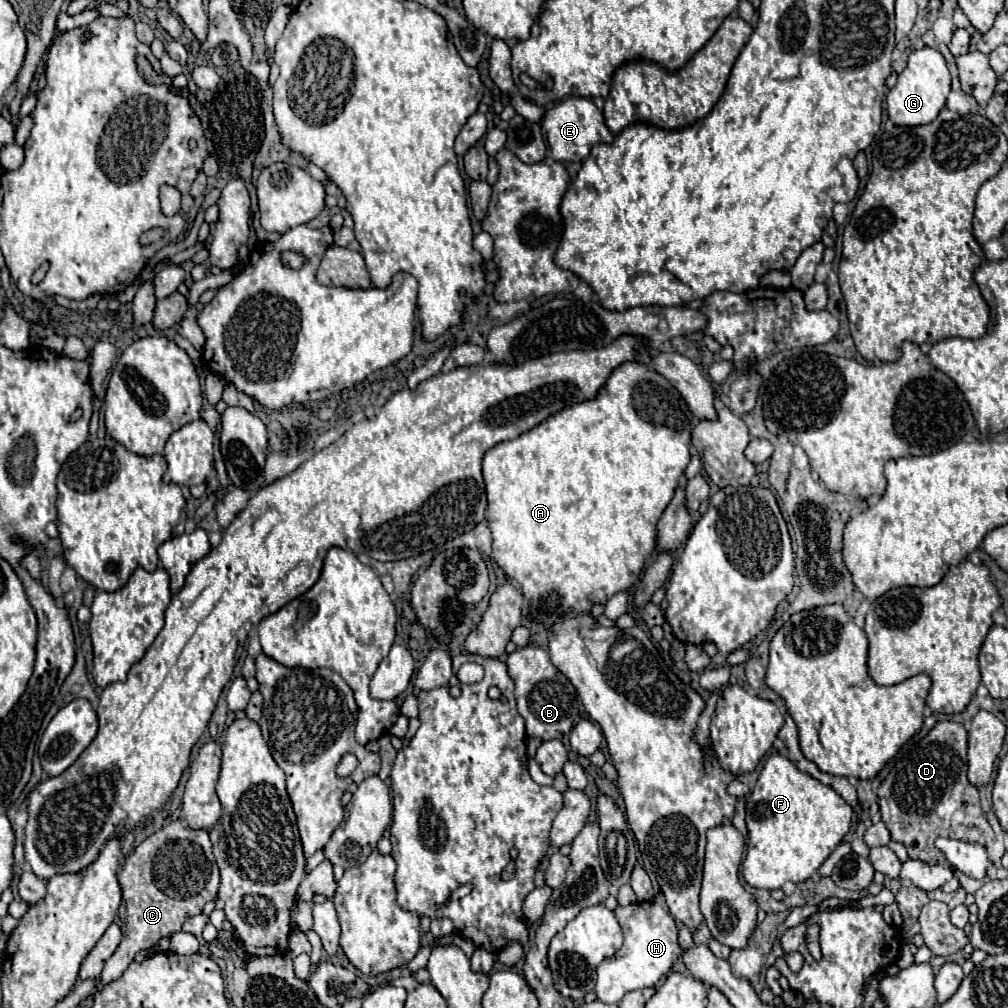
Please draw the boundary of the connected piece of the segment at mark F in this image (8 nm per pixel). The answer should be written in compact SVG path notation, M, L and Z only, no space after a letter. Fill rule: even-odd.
M773 754L765 762L763 772L751 791L749 801L746 812L749 842L747 842L747 856L743 862L743 878L753 888L775 890L787 882L801 884L809 880L829 858L829 854L839 846L839 842L851 828L853 808L831 786L823 786L819 780L811 778L809 774L799 772L797 766L783 754Z

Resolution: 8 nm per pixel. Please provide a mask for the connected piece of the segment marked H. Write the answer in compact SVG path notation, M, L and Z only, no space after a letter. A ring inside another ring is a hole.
M635 902L629 906L617 906L615 916L623 928L623 946L597 966L595 994L605 1004L617 1004L627 992L637 988L655 986L667 976L677 962L681 948L677 942L677 926L671 914L657 902Z

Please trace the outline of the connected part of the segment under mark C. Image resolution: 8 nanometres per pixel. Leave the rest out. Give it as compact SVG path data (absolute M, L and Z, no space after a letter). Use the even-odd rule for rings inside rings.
M183 818L167 824L163 830L141 842L131 856L127 856L125 866L119 872L119 886L119 926L123 930L123 940L115 954L105 962L95 992L99 992L105 984L111 984L111 980L119 980L137 952L149 950L161 938L169 938L173 932L179 932L185 918L201 914L203 906L209 900L215 900L219 888L219 868L211 852L207 830L193 830ZM157 862L161 866L159 880L155 878ZM163 890L177 890L177 894Z

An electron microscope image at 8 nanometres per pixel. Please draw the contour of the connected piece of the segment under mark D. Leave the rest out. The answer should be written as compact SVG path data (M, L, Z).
M951 720L937 722L925 738L911 744L907 750L903 746L893 758L893 768L881 782L877 796L881 818L887 824L891 838L907 848L909 858L943 862L943 856L933 842L937 836L947 836L983 844L991 864L1001 864L1005 854L1003 840L997 840L995 830L987 822L987 814L981 810L979 792L967 780L967 730L963 724Z

